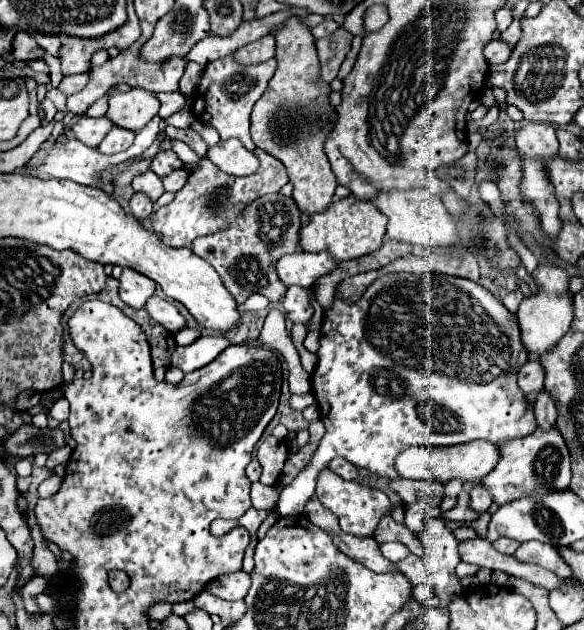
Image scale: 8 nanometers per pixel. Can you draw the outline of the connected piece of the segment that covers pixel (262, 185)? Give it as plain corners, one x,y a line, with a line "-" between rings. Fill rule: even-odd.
255,149
255,155
259,157
261,165
249,177
235,177
223,173
217,165
203,157
199,161
199,167
191,171
187,183
175,193
175,199
169,205
159,207
157,211
151,213
153,233
169,247
191,247
191,241
195,241
197,237
231,227
239,213
257,197
277,193
289,181
283,163
265,153
263,149
-
223,201
227,201
227,207
223,207

